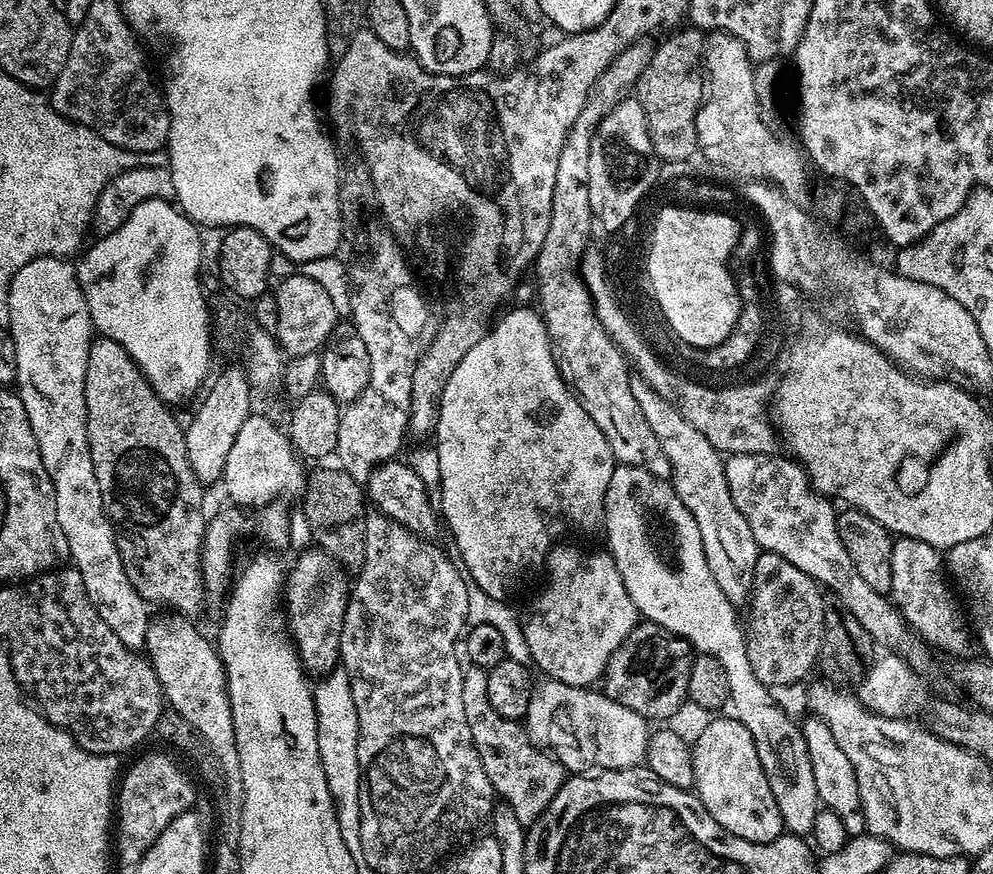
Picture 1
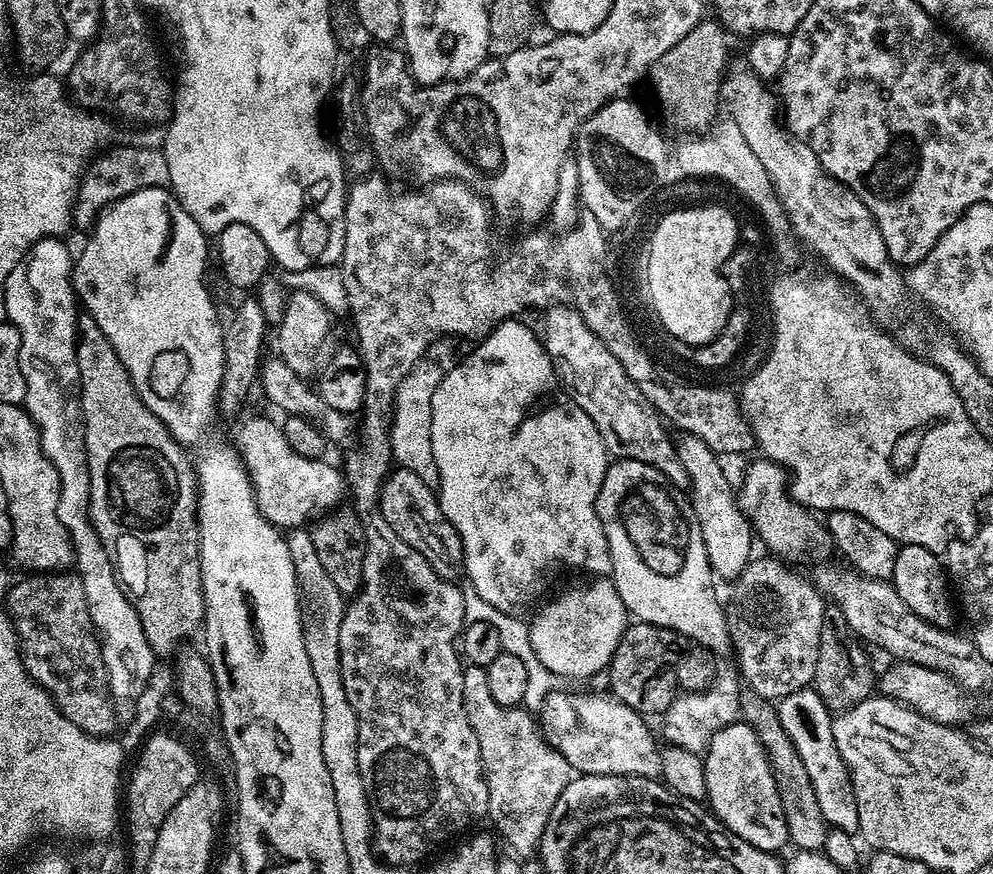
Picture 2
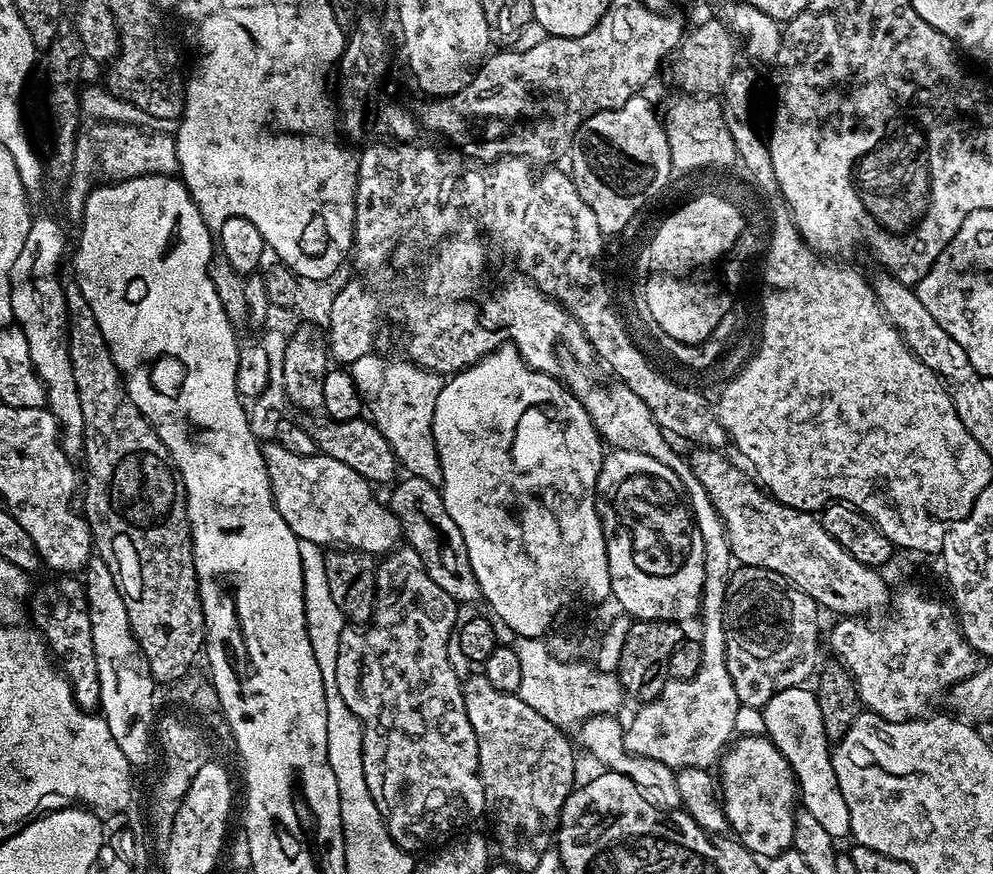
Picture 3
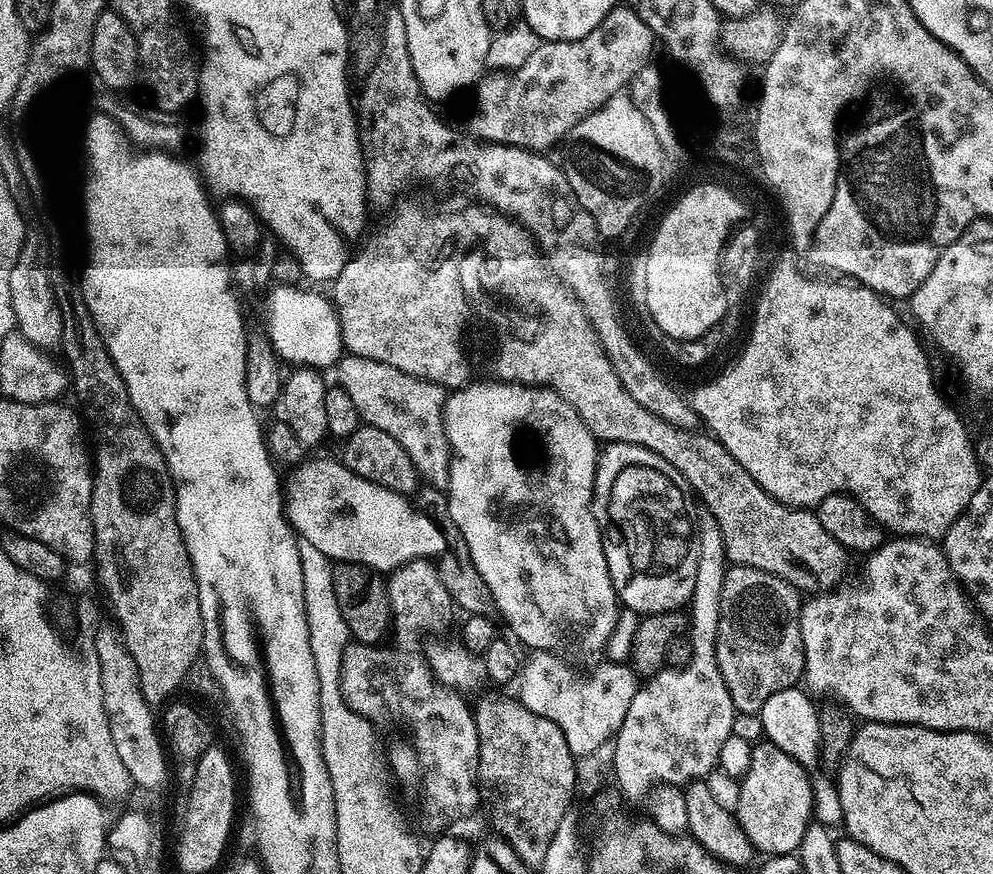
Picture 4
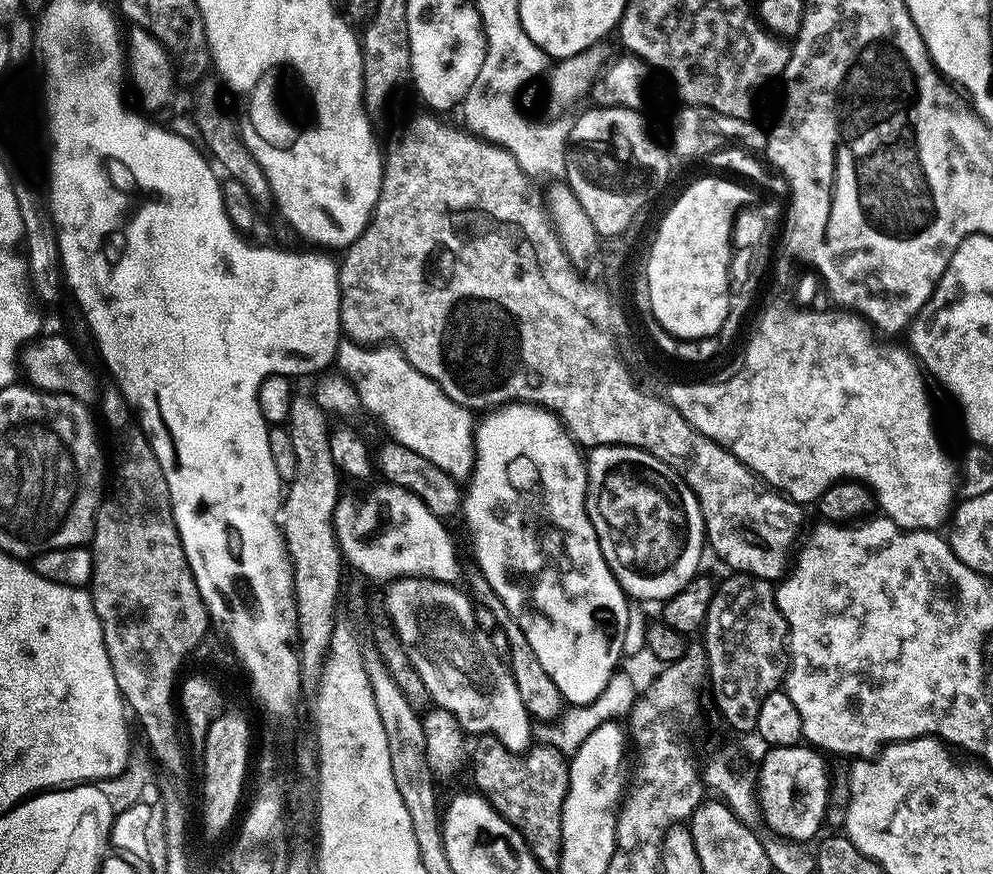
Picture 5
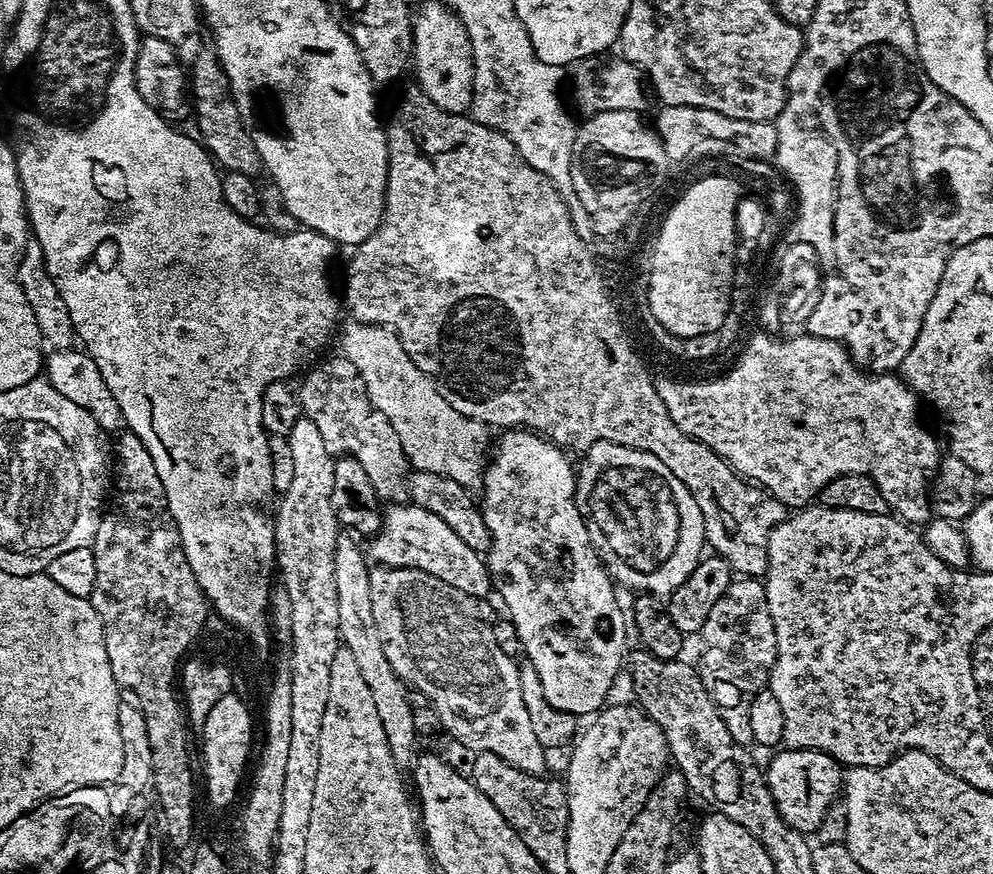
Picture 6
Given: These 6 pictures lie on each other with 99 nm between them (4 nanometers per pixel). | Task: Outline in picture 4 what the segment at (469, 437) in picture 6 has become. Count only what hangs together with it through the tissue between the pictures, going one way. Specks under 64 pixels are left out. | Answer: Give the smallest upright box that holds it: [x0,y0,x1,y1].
[334,354,453,489]

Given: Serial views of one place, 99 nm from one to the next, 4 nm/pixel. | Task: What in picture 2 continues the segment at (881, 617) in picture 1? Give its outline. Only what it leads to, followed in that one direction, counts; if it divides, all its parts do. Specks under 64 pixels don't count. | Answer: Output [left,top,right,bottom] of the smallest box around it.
[738,458,830,558]

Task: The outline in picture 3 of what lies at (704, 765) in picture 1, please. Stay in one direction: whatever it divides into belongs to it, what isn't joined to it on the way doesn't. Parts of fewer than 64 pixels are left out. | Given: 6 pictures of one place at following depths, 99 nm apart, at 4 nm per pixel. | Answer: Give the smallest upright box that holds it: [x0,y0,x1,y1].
[718,735,798,858]

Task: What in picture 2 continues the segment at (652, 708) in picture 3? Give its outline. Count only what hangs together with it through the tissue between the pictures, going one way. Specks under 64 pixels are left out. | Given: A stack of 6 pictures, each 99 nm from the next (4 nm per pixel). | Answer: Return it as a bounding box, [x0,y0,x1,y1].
[659,666,742,753]

